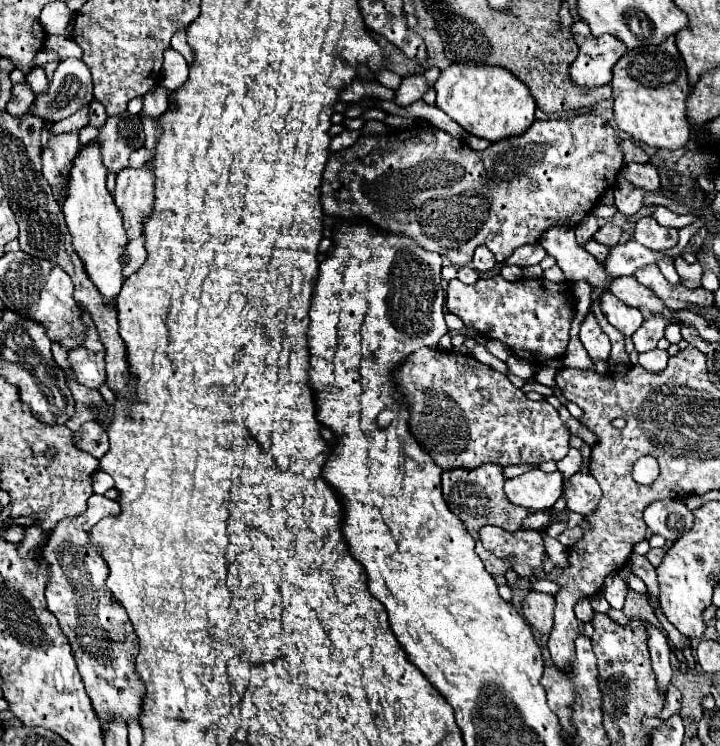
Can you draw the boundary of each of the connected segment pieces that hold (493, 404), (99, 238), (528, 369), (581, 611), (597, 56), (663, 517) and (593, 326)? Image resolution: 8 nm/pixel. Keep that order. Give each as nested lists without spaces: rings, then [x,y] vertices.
[[[419,348],[409,354],[403,364],[393,370],[393,382],[399,394],[411,394],[415,400],[409,406],[409,432],[417,444],[433,458],[441,470],[473,468],[483,464],[541,464],[547,460],[563,460],[569,450],[569,430],[559,418],[559,412],[545,400],[533,402],[527,394],[513,386],[509,378],[479,360],[471,354],[455,354],[445,350]]]
[[[91,140],[89,144],[81,146],[75,158],[69,174],[69,196],[63,204],[63,214],[73,236],[73,246],[83,260],[91,282],[95,282],[105,302],[113,300],[125,280],[121,274],[121,256],[125,254],[127,234],[123,228],[121,212],[117,210],[113,196],[107,190],[107,168],[101,162],[99,140]]]
[[[509,356],[507,368],[509,368],[511,374],[515,374],[521,380],[527,380],[527,378],[531,378],[535,374],[535,366],[531,362],[523,360],[523,358],[517,358],[517,356]]]
[[[581,598],[577,604],[575,604],[575,616],[577,620],[581,622],[591,622],[593,618],[593,608],[591,608],[591,602],[587,598]]]
[[[577,20],[573,34],[579,44],[579,56],[569,66],[571,80],[581,88],[595,88],[609,84],[613,78],[613,66],[627,52],[623,42],[615,36],[591,36],[587,22]]]
[[[657,500],[645,508],[645,522],[653,534],[675,542],[693,526],[693,514],[683,500]]]
[[[591,312],[587,314],[587,318],[581,324],[579,338],[581,338],[585,350],[589,352],[591,360],[603,360],[603,362],[609,360],[609,356],[611,356],[609,336],[599,328],[599,324]]]

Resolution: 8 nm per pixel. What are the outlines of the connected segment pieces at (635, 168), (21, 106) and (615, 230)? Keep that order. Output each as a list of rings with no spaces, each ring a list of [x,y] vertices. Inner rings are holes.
[[[653,162],[645,164],[625,164],[623,176],[637,188],[657,190],[659,188],[659,170]]]
[[[27,82],[13,84],[11,98],[7,102],[7,112],[13,114],[13,116],[23,116],[23,114],[29,112],[29,106],[31,106],[33,100],[35,100],[35,94],[33,94],[33,90]]]
[[[603,224],[593,238],[595,238],[597,242],[605,244],[605,246],[615,246],[615,244],[619,242],[619,238],[621,238],[621,232],[623,232],[623,230],[621,230],[619,226],[615,226],[615,224]]]

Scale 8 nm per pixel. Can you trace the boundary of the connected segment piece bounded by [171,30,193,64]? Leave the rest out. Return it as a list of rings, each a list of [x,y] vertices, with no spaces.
[[[179,30],[177,34],[173,34],[173,38],[171,38],[171,46],[173,46],[177,52],[181,52],[181,54],[185,56],[187,64],[193,62],[193,52],[191,52],[187,40],[185,40],[185,30]]]

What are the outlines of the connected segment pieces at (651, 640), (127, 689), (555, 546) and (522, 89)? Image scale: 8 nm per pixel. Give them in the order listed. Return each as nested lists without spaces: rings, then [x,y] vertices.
[[[643,622],[647,626],[647,646],[649,646],[649,652],[651,652],[651,662],[653,662],[653,670],[655,670],[655,676],[657,676],[657,684],[659,684],[659,690],[667,692],[667,686],[671,682],[671,666],[669,666],[669,644],[667,644],[667,636],[657,628],[653,626],[651,622]]]
[[[93,494],[87,502],[87,510],[81,516],[65,518],[59,522],[59,526],[55,526],[55,530],[49,534],[51,538],[47,546],[41,552],[51,564],[51,580],[45,588],[47,606],[57,616],[61,630],[69,638],[87,696],[91,698],[103,730],[107,730],[111,718],[131,722],[131,718],[139,720],[143,714],[143,684],[135,676],[133,666],[133,656],[137,654],[133,626],[123,606],[119,606],[119,602],[115,602],[107,590],[107,564],[97,552],[87,550],[85,546],[89,540],[89,530],[99,520],[119,514],[119,510],[121,506],[117,500]]]
[[[541,530],[541,534],[543,534],[543,538],[545,538],[547,556],[549,556],[549,560],[555,564],[555,568],[567,566],[567,550],[565,550],[565,546],[563,546],[561,542],[557,542],[557,540],[551,540],[551,538],[545,534],[545,530]]]
[[[451,64],[435,82],[437,108],[451,116],[465,132],[489,142],[517,136],[535,120],[535,100],[529,88],[507,68],[481,64]]]

